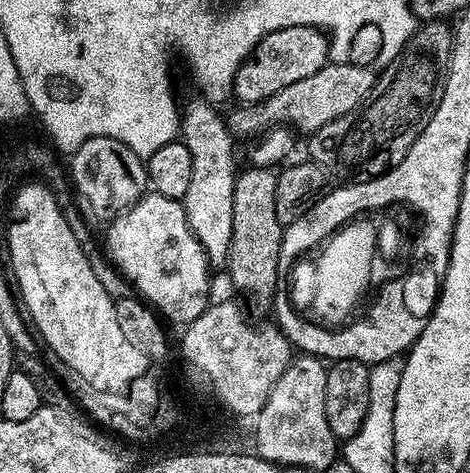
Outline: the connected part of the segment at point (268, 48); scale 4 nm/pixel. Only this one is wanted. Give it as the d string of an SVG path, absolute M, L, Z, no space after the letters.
M288 26L284 30L275 28L272 30L272 34L265 36L250 51L250 57L240 66L240 70L234 79L233 99L238 104L258 104L261 100L268 99L272 94L284 90L284 86L292 86L294 82L301 82L303 78L316 74L316 70L323 68L330 59L330 41L323 29L312 26Z

